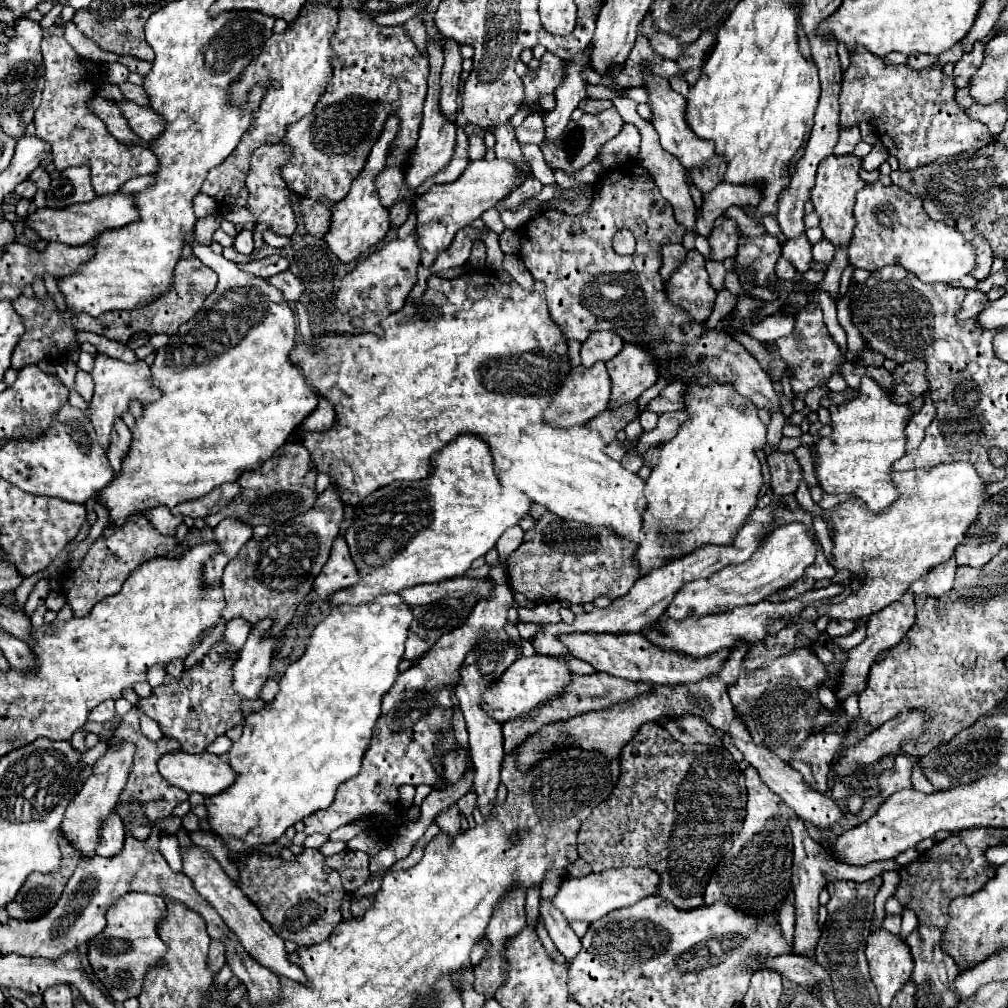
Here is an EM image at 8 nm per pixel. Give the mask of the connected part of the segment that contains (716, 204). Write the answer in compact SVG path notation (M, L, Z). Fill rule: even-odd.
M720 182L712 192L706 192L702 196L702 210L698 214L694 232L700 236L708 236L712 226L730 206L758 206L760 202L760 190L756 186L734 186Z

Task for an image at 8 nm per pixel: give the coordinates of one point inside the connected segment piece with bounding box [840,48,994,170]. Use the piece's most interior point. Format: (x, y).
(914, 113)

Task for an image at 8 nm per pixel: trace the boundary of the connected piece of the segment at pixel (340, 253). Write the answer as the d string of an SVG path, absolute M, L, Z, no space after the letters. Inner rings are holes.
M390 116L384 132L380 134L380 138L376 140L376 144L372 146L372 152L366 160L364 170L358 174L358 178L352 182L352 188L348 192L348 196L340 202L334 204L332 208L332 220L330 220L330 228L324 234L324 240L328 244L328 248L338 256L340 262L352 262L362 258L366 252L370 252L376 244L380 244L384 240L384 236L390 230L390 218L388 218L388 210L380 204L376 186L374 186L374 178L380 174L380 170L384 170L386 166L386 158L388 158L388 150L392 140L396 138L394 134L400 128L400 120L396 116Z

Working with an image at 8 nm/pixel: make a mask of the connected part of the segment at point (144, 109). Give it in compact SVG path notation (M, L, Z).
M128 100L116 102L116 106L120 108L122 116L128 120L130 130L138 138L150 142L150 140L158 138L158 134L162 134L162 130L164 130L166 124L162 122L162 118L154 116L154 112L148 106L138 106L138 104L128 102Z

